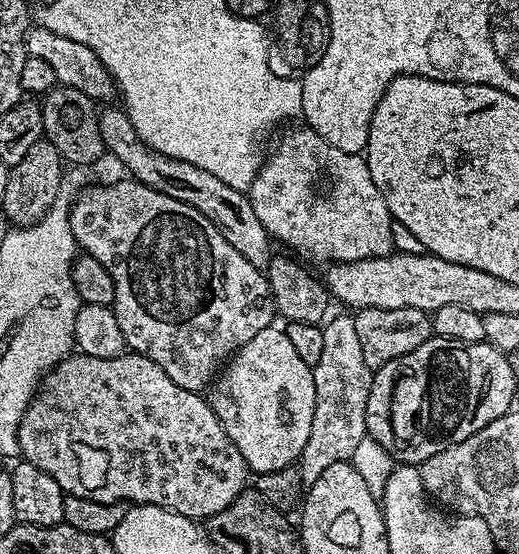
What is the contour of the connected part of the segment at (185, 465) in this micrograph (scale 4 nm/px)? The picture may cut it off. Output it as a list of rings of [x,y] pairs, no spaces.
[[[73,353],[63,359],[44,376],[33,395],[18,425],[18,445],[23,462],[50,473],[65,495],[103,503],[149,503],[197,521],[207,521],[214,513],[222,513],[250,483],[242,453],[226,437],[207,398],[174,385],[154,361],[135,353],[113,359]]]

